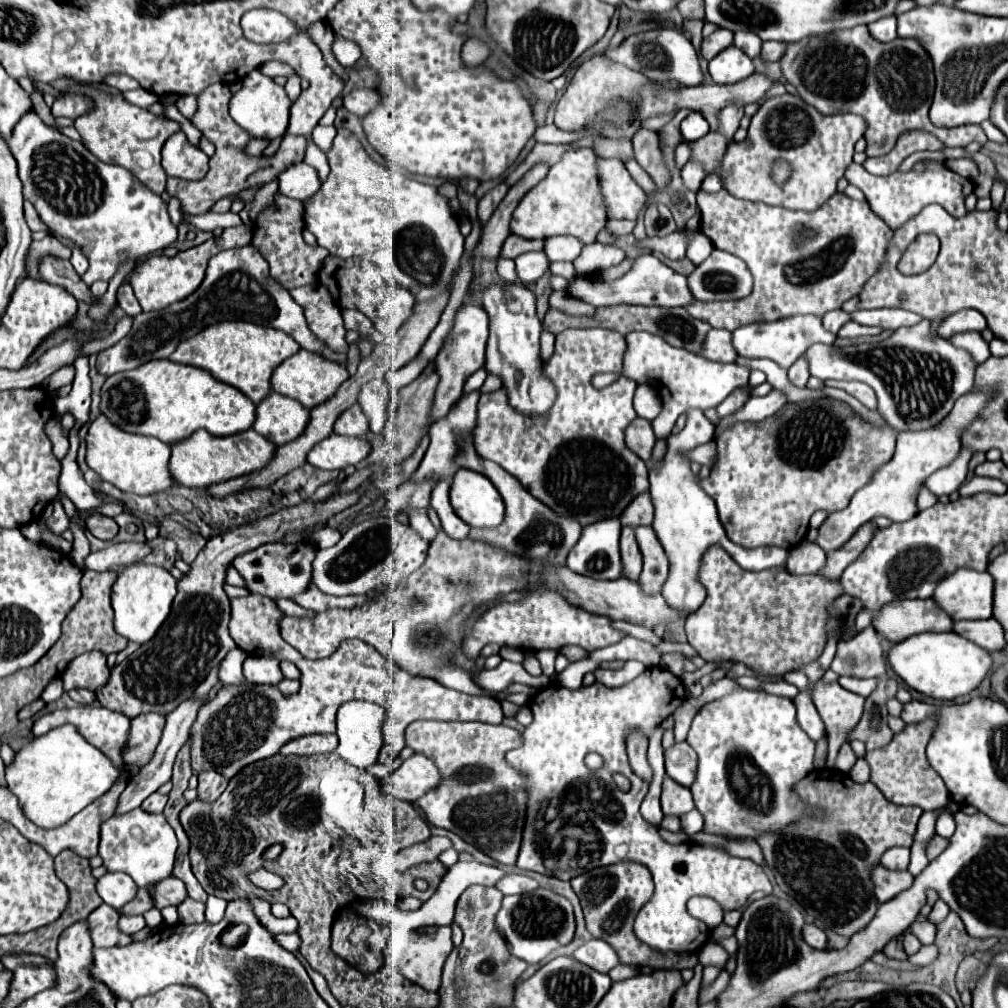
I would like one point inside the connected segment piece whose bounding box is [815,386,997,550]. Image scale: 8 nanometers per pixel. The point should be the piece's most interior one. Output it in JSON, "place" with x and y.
{"place":[891,493]}

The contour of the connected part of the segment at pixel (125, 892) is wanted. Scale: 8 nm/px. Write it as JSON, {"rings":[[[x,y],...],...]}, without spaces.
{"rings":[[[107,872],[103,878],[97,880],[97,892],[105,904],[119,910],[135,898],[137,884],[123,872]]]}

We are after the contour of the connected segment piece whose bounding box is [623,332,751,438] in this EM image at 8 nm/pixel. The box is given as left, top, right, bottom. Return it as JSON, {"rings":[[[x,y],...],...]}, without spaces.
{"rings":[[[631,332],[625,336],[627,350],[623,360],[623,376],[635,380],[637,384],[649,384],[657,390],[663,400],[661,414],[651,422],[657,438],[665,438],[671,434],[677,418],[687,410],[717,408],[735,388],[741,388],[749,380],[749,368],[739,364],[723,364],[711,362],[705,358],[697,358],[697,354],[687,352],[683,348],[675,348],[667,344],[663,338],[649,332]]]}

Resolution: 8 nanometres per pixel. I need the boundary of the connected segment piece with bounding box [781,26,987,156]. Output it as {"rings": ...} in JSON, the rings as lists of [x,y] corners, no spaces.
{"rings":[[[867,26],[803,38],[803,42],[787,44],[781,56],[781,72],[785,80],[797,88],[797,94],[821,114],[853,112],[863,116],[867,122],[867,156],[887,154],[905,130],[927,130],[945,142],[946,147],[966,147],[973,140],[981,145],[987,142],[979,124],[959,128],[937,128],[931,124],[927,110],[935,88],[933,62],[917,40],[895,38],[883,44],[871,38]]]}

